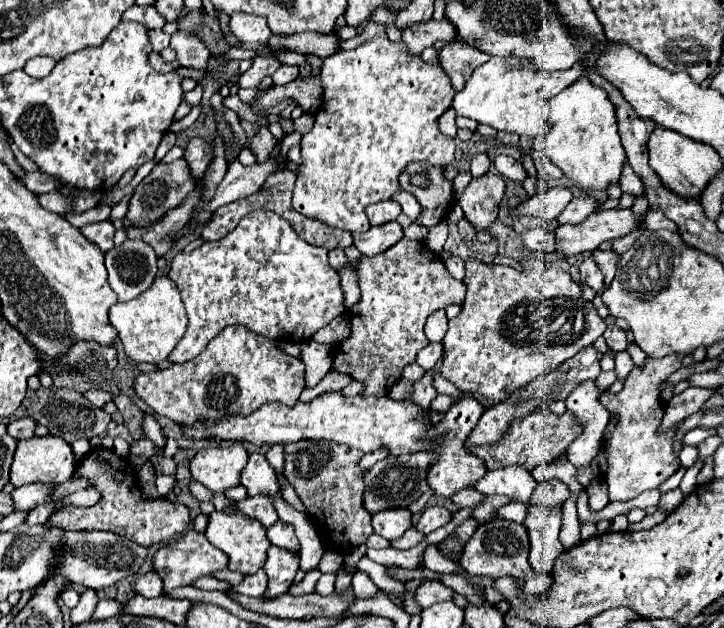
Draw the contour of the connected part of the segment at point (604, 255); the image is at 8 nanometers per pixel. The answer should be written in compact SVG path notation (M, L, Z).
M595 248L591 252L591 258L595 260L595 264L601 268L601 272L607 276L607 284L613 280L615 276L615 268L617 268L617 254L613 252L603 252L599 248Z

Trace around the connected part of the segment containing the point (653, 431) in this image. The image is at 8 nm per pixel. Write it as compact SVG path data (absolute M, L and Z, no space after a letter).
M667 356L661 360L645 358L643 366L633 366L619 394L605 392L601 396L601 404L609 412L619 414L619 424L615 432L603 442L603 448L607 452L607 462L609 462L609 468L605 472L605 482L609 486L611 502L633 500L641 492L663 484L679 468L679 460L673 456L675 428L667 430L663 436L657 436L657 428L665 414L665 404L659 398L659 386L669 378L669 374L681 368L681 358L683 356Z

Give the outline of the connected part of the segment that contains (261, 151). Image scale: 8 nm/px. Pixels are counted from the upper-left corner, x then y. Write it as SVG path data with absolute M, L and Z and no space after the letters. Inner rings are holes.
M261 126L257 136L253 138L253 142L249 144L249 148L255 152L257 162L265 162L265 160L269 160L271 152L275 150L275 144L277 144L277 138L269 132L269 128Z

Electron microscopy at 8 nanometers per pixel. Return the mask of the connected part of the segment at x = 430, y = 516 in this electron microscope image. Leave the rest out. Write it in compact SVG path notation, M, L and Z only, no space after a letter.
M433 506L433 508L427 508L427 510L421 514L415 530L419 530L423 536L427 536L427 534L431 534L433 530L445 526L449 520L451 520L451 514L449 514L445 508Z

